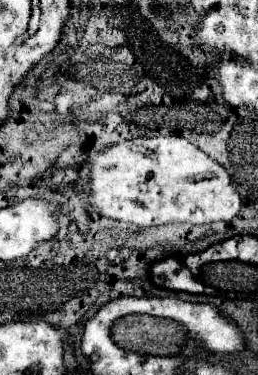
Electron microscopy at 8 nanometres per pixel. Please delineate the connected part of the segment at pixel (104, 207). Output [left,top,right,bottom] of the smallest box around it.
[88,135,242,227]

